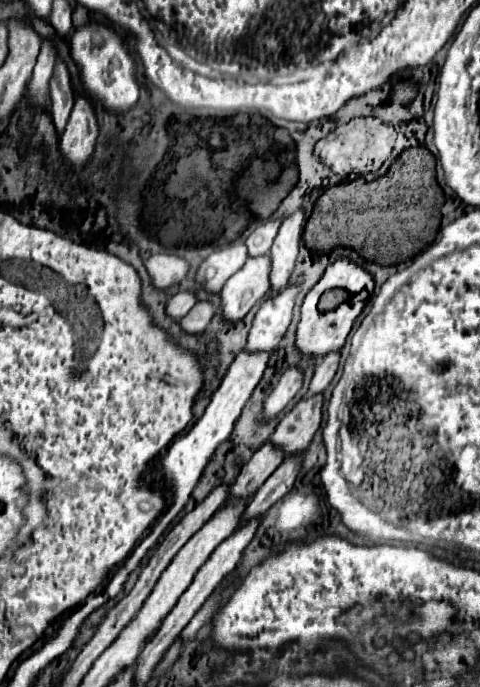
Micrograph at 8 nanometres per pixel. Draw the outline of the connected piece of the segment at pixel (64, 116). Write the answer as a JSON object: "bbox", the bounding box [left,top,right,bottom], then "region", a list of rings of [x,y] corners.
{"bbox":[50,60,74,136],"region":[[[58,60],[54,66],[50,94],[52,94],[52,122],[56,128],[56,134],[60,136],[68,124],[68,118],[70,118],[70,112],[74,106],[70,74],[68,74],[68,68],[62,60]]]}

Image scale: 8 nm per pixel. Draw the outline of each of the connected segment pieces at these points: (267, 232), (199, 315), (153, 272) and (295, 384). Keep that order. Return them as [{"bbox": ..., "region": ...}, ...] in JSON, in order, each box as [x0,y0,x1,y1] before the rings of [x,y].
[{"bbox":[246,220,280,256],"region":[[[280,220],[274,222],[266,222],[264,226],[258,226],[248,238],[246,238],[246,246],[248,246],[248,256],[264,256],[270,252],[270,246],[274,242],[274,236],[280,228]]]},{"bbox":[178,302,216,334],"region":[[[198,302],[178,324],[180,324],[182,332],[186,332],[186,334],[200,334],[210,324],[214,312],[216,312],[216,308],[210,302]]]},{"bbox":[146,252,188,290],"region":[[[160,252],[150,256],[146,262],[146,272],[156,290],[168,290],[172,284],[178,284],[188,274],[188,262],[170,252]]]},{"bbox":[262,368,302,422],"region":[[[288,368],[282,374],[278,386],[270,392],[270,396],[264,402],[262,422],[274,420],[288,406],[288,402],[296,396],[296,392],[300,390],[300,386],[302,386],[302,372],[296,370],[296,368]]]}]

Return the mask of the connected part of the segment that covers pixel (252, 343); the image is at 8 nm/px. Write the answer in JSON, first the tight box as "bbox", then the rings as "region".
{"bbox":[244,286,298,352],"region":[[[288,286],[278,296],[270,296],[254,316],[244,352],[274,352],[290,320],[298,286]]]}

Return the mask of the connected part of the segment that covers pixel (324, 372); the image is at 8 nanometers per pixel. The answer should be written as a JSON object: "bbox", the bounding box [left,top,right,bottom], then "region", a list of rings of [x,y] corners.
{"bbox":[304,352,340,398],"region":[[[330,352],[330,356],[326,356],[318,366],[316,366],[316,372],[314,372],[314,378],[308,386],[308,392],[304,398],[310,398],[310,396],[316,396],[316,394],[322,394],[324,388],[332,382],[334,374],[336,374],[336,368],[338,368],[338,360],[340,360],[340,354],[338,352]]]}

